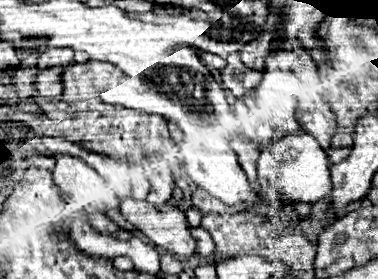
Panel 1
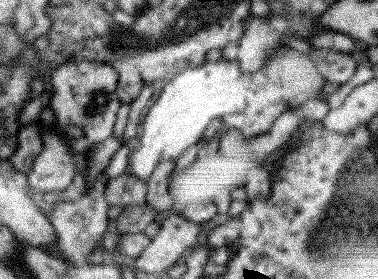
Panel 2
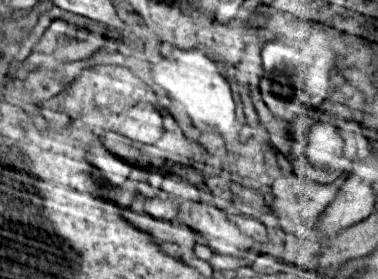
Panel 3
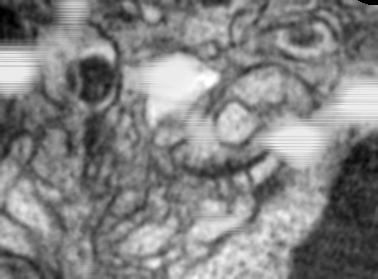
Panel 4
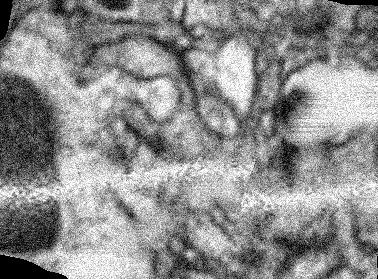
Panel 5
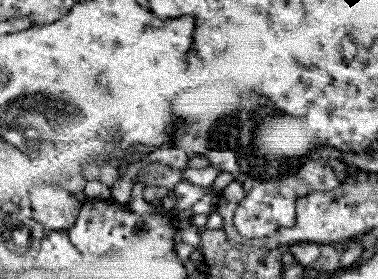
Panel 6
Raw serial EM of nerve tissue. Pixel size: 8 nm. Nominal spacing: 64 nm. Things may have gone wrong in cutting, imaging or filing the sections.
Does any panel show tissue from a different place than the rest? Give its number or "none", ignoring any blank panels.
6

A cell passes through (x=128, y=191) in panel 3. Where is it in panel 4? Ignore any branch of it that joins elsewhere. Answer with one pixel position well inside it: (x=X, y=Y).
(x=241, y=181)

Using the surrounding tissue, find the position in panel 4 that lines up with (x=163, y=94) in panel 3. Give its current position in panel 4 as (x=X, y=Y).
(x=214, y=94)

